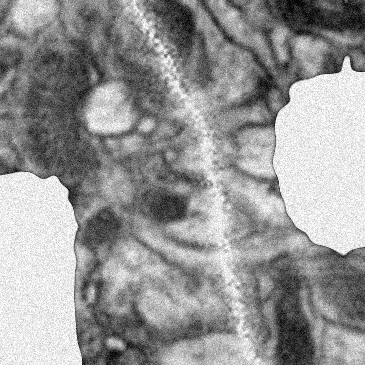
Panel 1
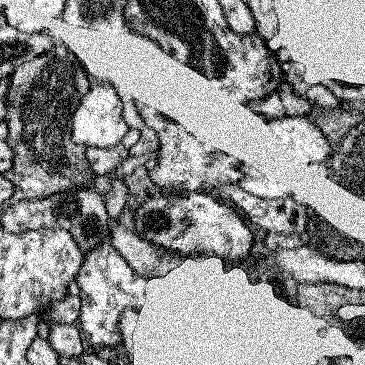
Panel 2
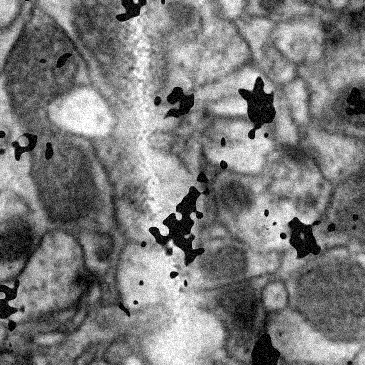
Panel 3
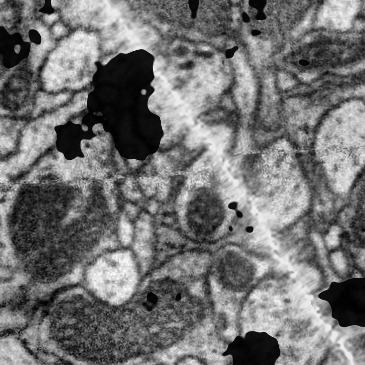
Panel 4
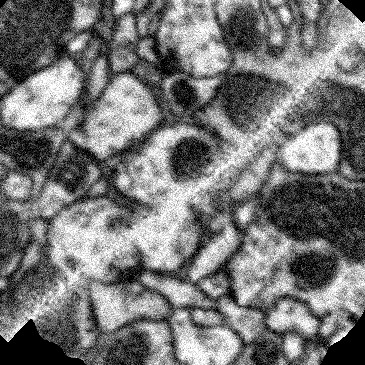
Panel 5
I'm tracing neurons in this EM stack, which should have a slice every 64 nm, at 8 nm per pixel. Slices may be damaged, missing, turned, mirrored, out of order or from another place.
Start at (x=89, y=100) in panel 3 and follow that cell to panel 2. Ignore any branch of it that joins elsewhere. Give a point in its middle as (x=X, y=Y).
(x=99, y=123)

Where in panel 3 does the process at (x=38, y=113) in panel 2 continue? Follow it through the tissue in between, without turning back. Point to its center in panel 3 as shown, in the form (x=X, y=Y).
(x=59, y=176)

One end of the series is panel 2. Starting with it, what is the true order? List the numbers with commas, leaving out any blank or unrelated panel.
2, 1, 4, 5, 3

